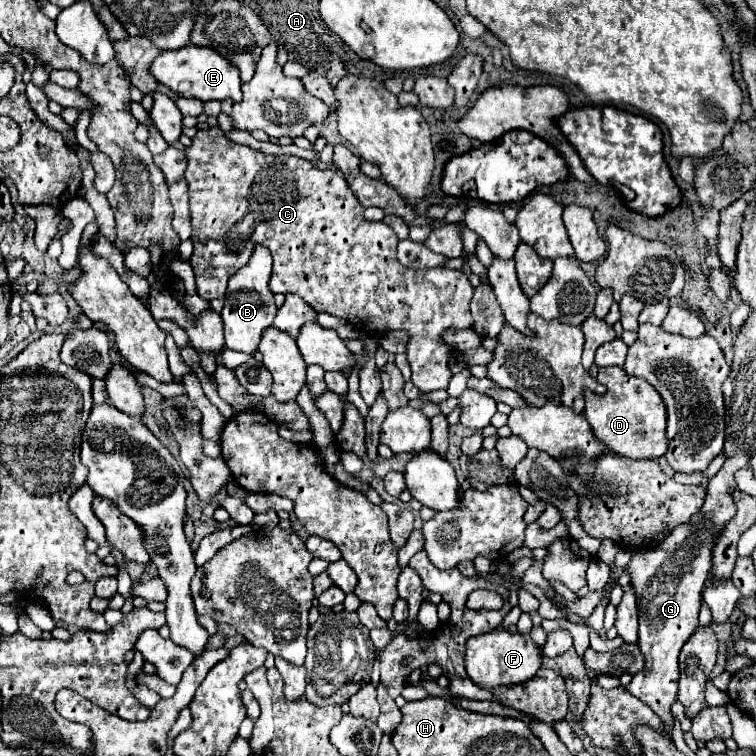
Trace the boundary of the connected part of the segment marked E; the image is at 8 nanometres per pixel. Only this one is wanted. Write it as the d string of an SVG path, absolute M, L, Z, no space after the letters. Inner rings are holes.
M186 45L184 49L176 51L162 51L154 63L152 63L152 75L158 79L158 83L168 85L182 97L196 97L200 101L216 99L232 99L236 103L242 101L242 91L240 91L240 75L238 69L220 53L208 49L208 47L196 47L196 45Z

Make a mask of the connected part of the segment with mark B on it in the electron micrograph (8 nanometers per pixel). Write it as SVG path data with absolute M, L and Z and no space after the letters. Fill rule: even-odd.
M256 243L250 261L230 277L224 295L224 309L220 315L224 319L224 337L228 349L254 353L262 329L272 325L272 319L276 315L276 305L274 305L274 295L268 287L270 273L272 273L272 257L264 245Z

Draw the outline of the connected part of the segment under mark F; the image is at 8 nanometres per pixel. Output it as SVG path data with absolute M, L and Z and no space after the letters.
M494 629L490 633L470 637L466 643L466 673L482 689L520 685L520 681L528 681L530 677L534 677L540 665L542 665L540 651L528 635Z

